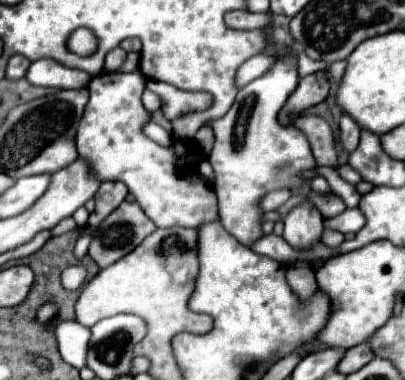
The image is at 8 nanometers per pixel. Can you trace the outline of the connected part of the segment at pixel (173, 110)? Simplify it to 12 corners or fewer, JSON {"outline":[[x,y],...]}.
{"outline":[[147,80],[145,88],[161,96],[169,120],[203,110],[209,93],[183,92],[165,82]]}

